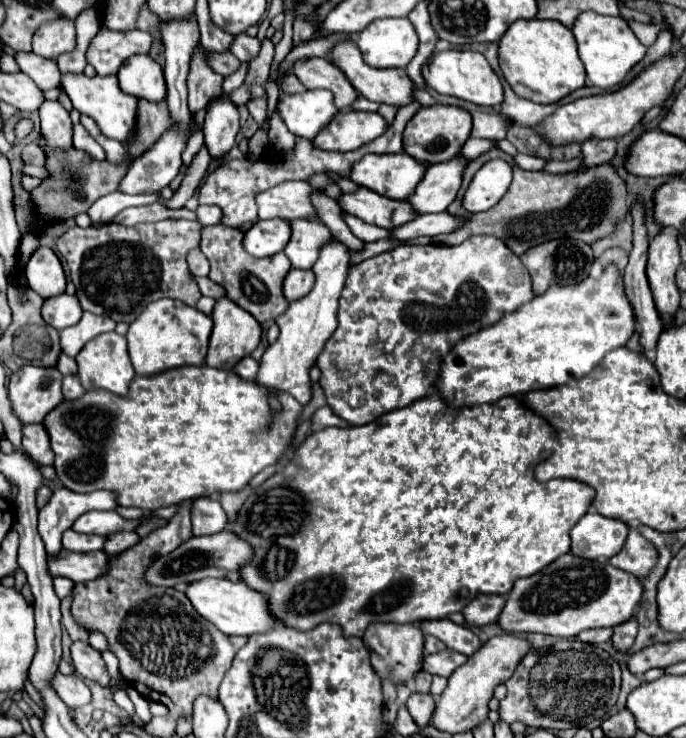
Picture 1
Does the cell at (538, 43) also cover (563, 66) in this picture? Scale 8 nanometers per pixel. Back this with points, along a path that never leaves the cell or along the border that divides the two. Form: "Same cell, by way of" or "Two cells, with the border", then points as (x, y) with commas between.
Same cell, by way of (548, 59)

